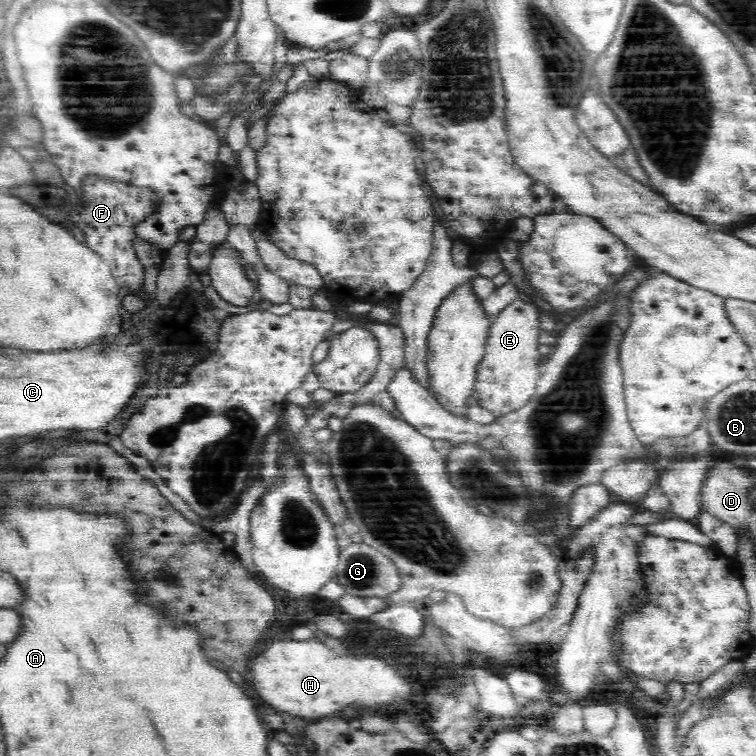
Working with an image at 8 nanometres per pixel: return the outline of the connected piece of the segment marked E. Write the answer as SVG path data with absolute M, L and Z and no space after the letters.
M520 297L506 303L492 317L485 355L478 363L469 401L497 417L520 408L532 398L543 359L538 351L543 330L540 329L540 309Z

